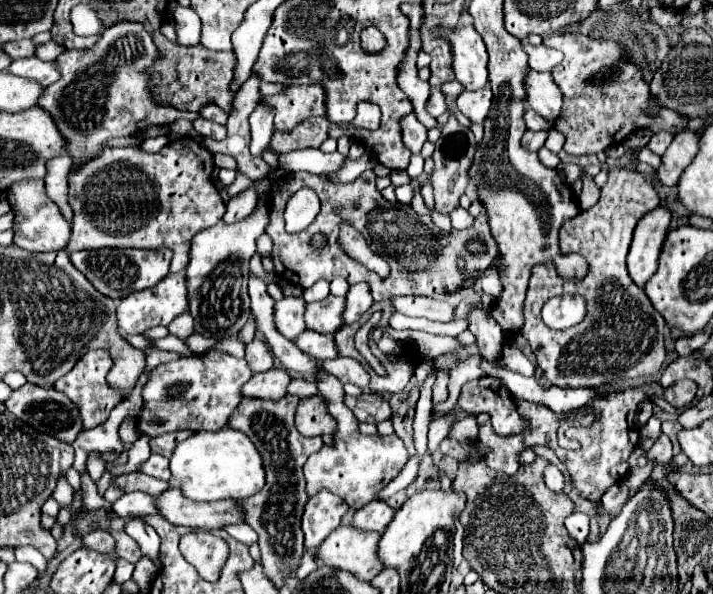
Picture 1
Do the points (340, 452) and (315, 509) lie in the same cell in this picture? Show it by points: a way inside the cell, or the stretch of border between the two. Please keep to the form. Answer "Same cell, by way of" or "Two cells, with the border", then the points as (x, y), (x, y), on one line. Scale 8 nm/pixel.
Two cells, with the border (310, 498), (314, 497), (319, 491), (329, 490), (331, 493), (338, 495), (338, 498), (344, 499), (344, 502), (349, 505), (351, 512)

